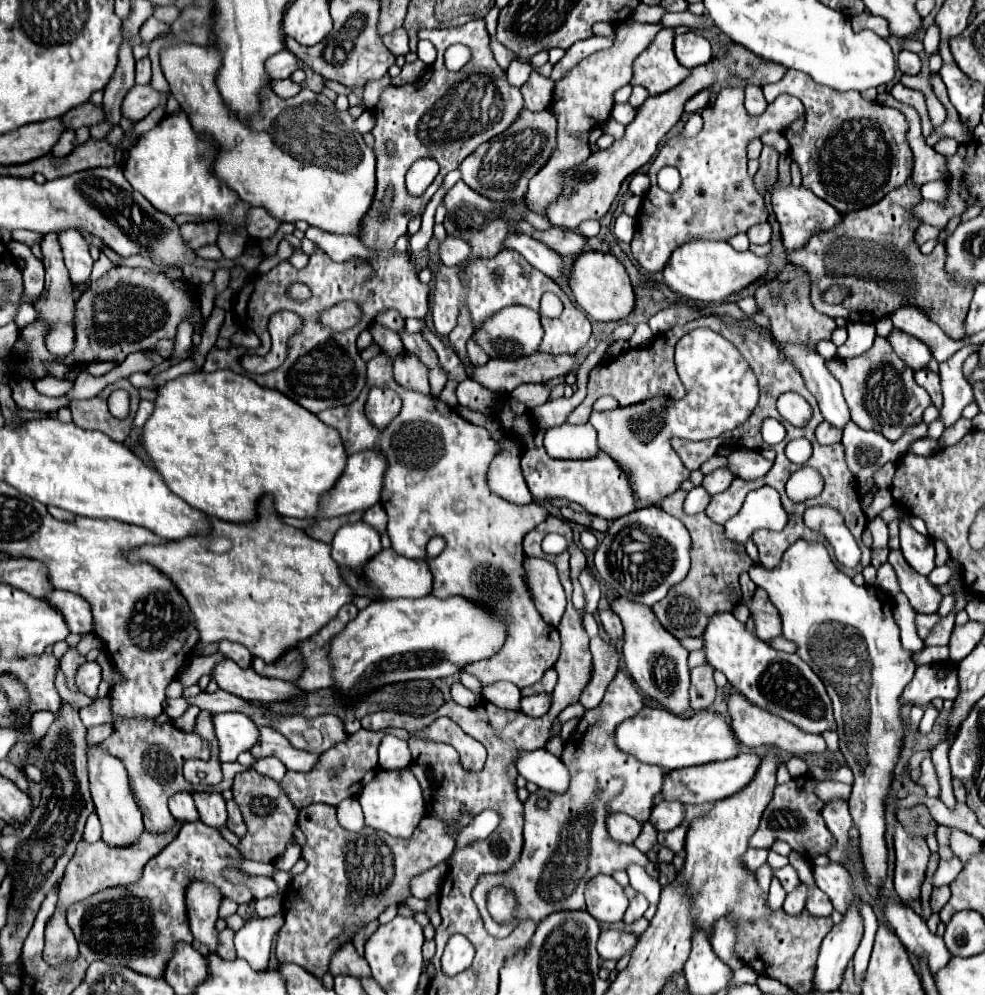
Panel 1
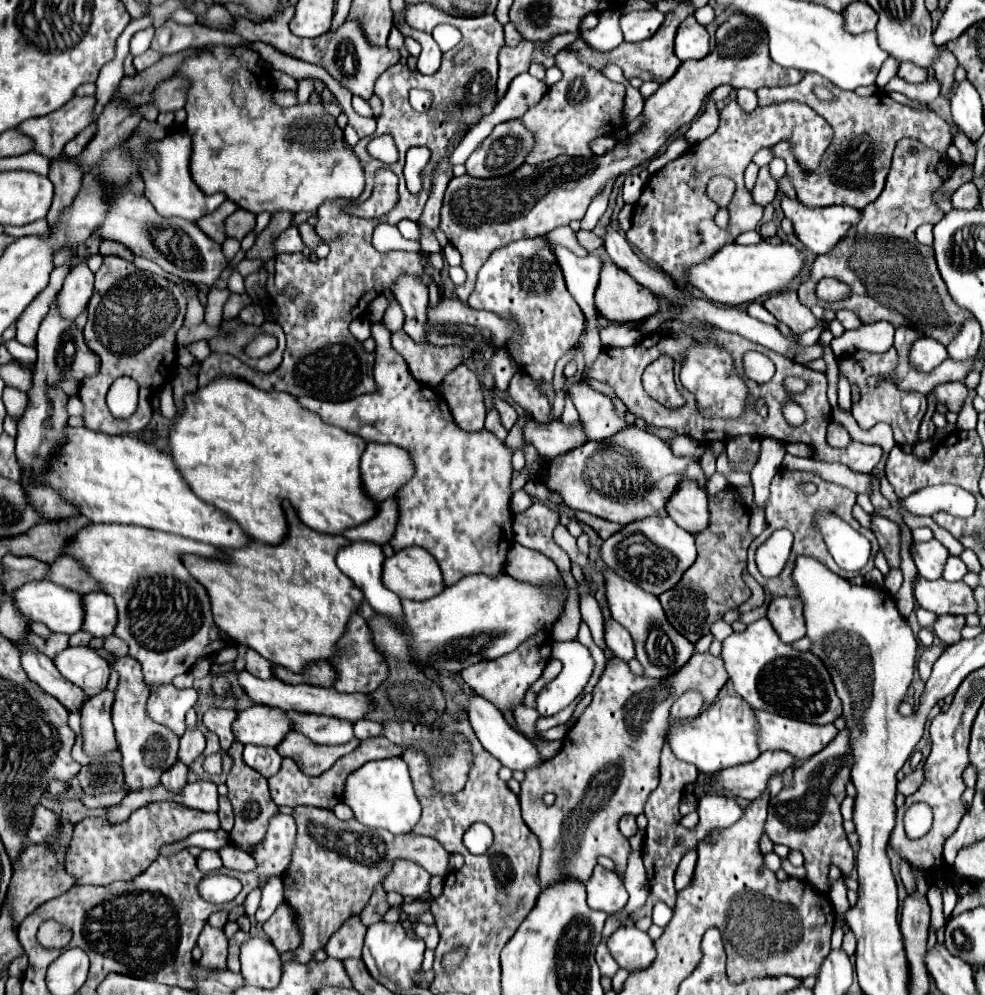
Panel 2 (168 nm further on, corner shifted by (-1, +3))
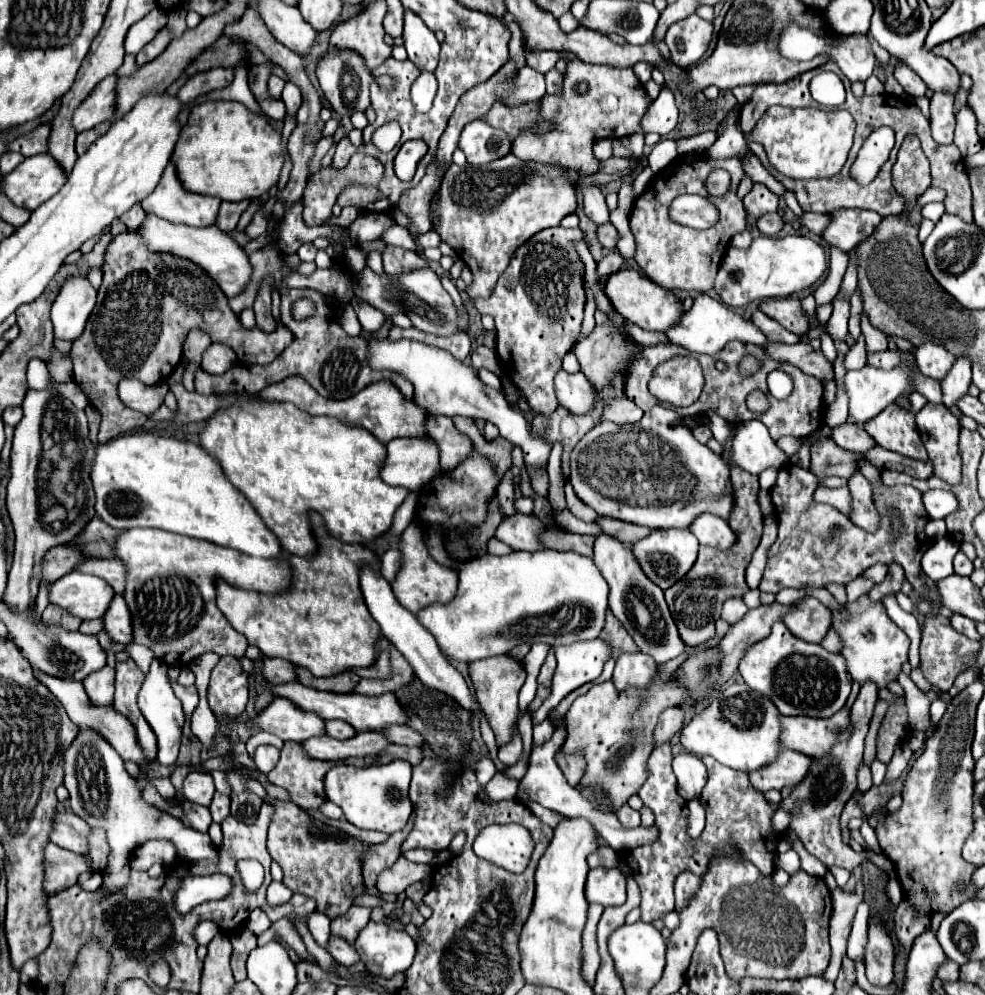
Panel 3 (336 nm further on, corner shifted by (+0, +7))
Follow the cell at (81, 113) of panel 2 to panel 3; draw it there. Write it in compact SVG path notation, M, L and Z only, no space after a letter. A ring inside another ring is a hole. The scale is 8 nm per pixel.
M117 75L105 77L91 93L89 97L75 109L73 115L73 127L77 133L87 131L103 121L109 121L113 117L115 107L115 81Z

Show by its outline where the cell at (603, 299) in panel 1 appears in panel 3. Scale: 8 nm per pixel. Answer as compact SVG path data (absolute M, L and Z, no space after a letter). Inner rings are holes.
M621 269L613 275L609 275L609 279L605 281L605 295L609 297L613 307L627 321L631 321L631 323L635 323L635 325L639 325L641 329L647 329L647 331L665 333L683 315L681 301L673 295L673 291L667 291L667 289L659 287L657 283L653 283L651 279L641 277L635 269Z

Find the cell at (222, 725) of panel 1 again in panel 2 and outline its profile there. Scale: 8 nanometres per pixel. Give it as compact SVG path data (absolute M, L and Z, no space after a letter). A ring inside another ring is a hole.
M252 705L246 711L240 711L238 719L232 725L236 741L240 743L254 743L254 745L268 745L276 747L280 741L294 731L292 721L282 709L266 707L266 705Z

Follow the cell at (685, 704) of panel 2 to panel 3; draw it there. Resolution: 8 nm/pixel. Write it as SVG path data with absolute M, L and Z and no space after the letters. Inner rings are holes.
M673 705L669 709L665 709L659 717L659 725L655 729L655 743L663 743L669 741L677 731L683 729L685 725L685 709L681 705Z

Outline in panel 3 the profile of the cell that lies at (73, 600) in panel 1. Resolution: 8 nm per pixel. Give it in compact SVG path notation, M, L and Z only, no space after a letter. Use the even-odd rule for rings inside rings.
M115 595L109 603L109 609L103 615L103 629L117 643L131 643L131 615L127 613L127 603L121 595Z

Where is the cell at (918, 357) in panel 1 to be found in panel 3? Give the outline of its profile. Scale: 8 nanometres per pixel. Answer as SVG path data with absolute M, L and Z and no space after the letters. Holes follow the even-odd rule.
M923 343L915 349L915 363L919 371L931 379L941 381L947 375L947 369L951 369L953 359L953 353L947 353L947 349L935 343Z

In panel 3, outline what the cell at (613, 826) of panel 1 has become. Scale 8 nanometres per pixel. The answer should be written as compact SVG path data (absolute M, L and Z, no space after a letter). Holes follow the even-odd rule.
M623 805L617 811L617 817L619 817L619 821L621 821L623 827L639 827L639 811L631 809L629 805Z

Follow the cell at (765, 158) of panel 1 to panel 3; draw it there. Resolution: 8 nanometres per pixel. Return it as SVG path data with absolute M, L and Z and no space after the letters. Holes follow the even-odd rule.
M755 183L753 189L743 197L743 203L745 203L745 209L749 215L761 217L769 211L777 211L779 197L775 193L771 193L763 183Z

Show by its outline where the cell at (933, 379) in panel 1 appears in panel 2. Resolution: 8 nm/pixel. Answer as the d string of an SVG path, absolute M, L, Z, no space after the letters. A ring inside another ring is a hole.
M954 381L954 383L938 385L938 387L934 389L934 395L936 395L938 401L944 403L950 411L960 413L962 407L964 407L964 401L966 401L966 397L968 397L968 389L966 389L964 383Z

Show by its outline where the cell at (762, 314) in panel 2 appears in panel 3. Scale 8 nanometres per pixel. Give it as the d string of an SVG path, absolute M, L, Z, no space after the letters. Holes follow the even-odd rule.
M759 309L753 313L751 321L753 321L759 329L763 329L763 333L767 333L767 337L773 337L773 341L779 341L779 343L799 343L799 335L787 331L779 321L767 317L767 315L765 315L763 311L759 311Z

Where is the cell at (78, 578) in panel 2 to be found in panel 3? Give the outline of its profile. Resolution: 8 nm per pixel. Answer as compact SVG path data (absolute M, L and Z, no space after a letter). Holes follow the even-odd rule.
M85 559L75 565L75 571L101 577L115 593L123 593L123 567L115 559Z

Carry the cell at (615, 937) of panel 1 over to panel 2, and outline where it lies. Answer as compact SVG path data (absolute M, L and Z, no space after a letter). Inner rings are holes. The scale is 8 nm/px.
M626 923L608 939L608 949L616 963L628 973L646 969L656 957L654 941L646 931L640 931L634 923Z

